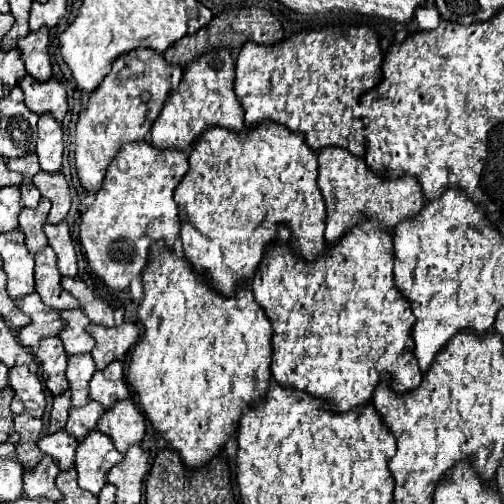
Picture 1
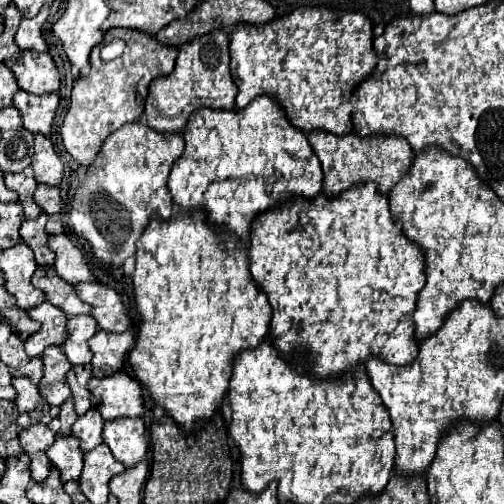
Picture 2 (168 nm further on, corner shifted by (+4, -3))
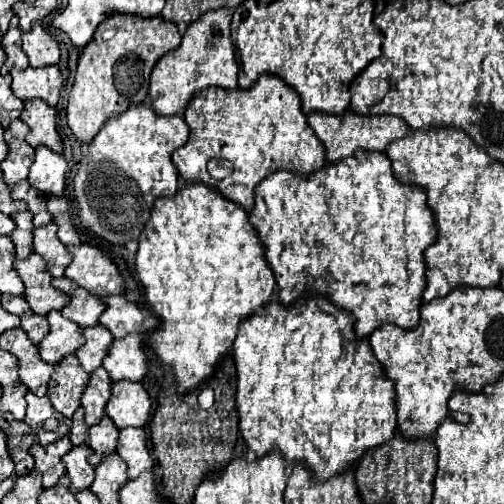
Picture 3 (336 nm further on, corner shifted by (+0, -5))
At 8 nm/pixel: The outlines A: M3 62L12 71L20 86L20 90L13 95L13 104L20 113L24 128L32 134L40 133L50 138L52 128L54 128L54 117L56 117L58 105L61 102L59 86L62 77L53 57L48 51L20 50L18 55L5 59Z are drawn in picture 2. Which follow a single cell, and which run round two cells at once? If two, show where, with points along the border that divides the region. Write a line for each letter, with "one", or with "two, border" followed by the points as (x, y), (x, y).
A: two, border (20, 89), (23, 88), (37, 93), (58, 92)

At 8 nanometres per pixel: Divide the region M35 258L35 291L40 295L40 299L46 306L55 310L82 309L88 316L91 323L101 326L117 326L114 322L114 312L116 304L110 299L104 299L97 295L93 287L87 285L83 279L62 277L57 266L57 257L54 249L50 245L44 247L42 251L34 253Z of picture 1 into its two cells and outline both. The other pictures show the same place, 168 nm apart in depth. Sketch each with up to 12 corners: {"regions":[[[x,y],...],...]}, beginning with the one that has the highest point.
{"regions":[[[50,245],[34,253],[35,291],[55,310],[81,309],[62,288]],[[63,277],[62,288],[80,301],[91,323],[117,326],[116,304],[83,279]]]}

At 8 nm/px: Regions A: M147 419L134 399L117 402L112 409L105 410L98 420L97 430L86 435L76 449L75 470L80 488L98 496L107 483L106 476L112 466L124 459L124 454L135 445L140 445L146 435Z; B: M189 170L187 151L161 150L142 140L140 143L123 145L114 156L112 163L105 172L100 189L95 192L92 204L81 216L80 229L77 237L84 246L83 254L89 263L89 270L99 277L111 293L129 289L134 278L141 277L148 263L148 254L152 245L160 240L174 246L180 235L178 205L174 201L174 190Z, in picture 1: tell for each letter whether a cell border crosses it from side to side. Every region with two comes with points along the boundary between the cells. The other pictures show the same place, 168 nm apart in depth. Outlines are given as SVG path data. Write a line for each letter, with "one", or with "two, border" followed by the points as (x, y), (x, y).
A: two, border (97, 430), (107, 435), (111, 439), (113, 446), (123, 455)
B: one

